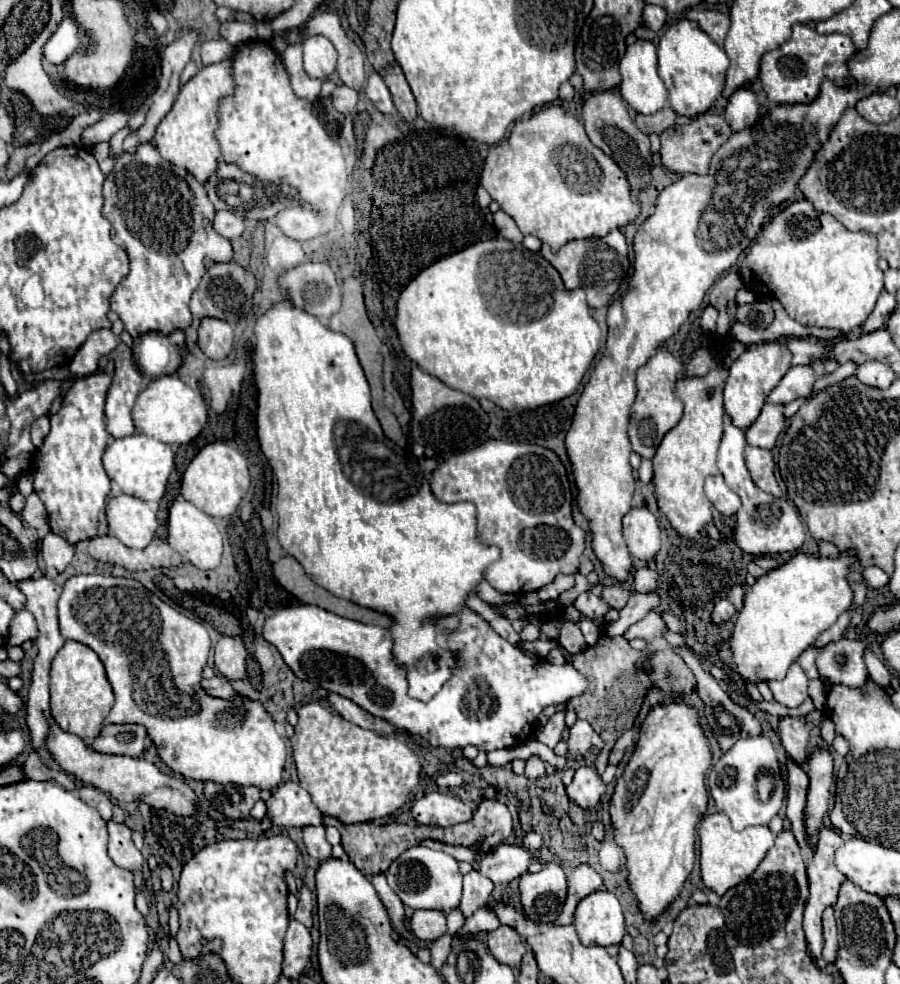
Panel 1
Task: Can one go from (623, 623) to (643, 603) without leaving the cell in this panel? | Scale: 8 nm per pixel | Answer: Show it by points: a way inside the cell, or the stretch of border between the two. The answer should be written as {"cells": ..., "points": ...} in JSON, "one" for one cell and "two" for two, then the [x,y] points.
{"cells":"one","points":[[628,620]]}

